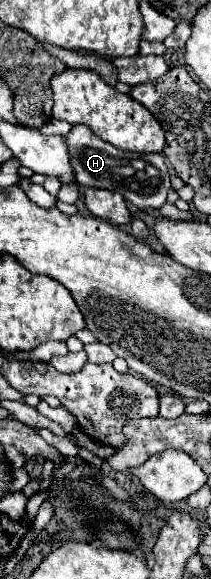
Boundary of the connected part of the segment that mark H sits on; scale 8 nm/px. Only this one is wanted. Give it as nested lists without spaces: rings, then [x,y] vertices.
[[[73,125],[65,135],[65,143],[71,155],[71,167],[75,173],[75,181],[85,187],[109,189],[121,193],[127,201],[131,201],[139,209],[159,209],[167,201],[167,191],[171,189],[169,167],[165,163],[163,153],[129,153],[121,151],[107,141],[101,141],[93,131],[85,125]]]

